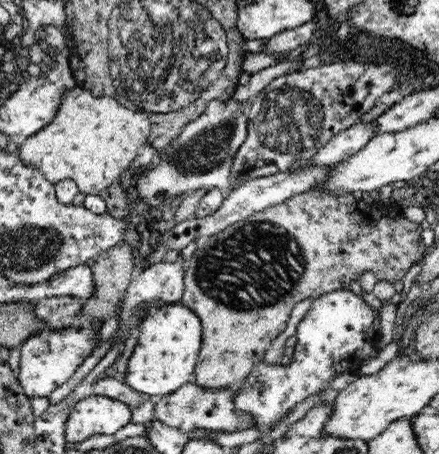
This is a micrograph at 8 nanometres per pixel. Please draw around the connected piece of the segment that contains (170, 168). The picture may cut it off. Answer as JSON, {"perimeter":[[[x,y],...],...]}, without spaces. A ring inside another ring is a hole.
{"perimeter":[[[210,101],[203,115],[189,122],[170,145],[160,151],[160,164],[148,171],[145,177],[159,177],[159,183],[167,185],[167,191],[163,191],[165,185],[159,185],[161,193],[171,196],[182,197],[197,189],[229,189],[230,169],[235,153],[247,137],[248,114],[245,107],[247,102]]]}

